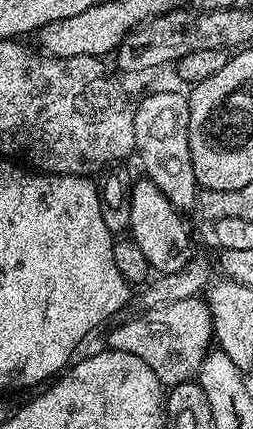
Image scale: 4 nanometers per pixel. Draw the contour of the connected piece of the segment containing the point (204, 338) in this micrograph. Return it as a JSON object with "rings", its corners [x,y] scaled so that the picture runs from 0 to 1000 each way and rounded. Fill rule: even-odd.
{"rings":[[[806,692],[692,699],[692,709],[565,723],[522,737],[530,741],[498,751],[458,753],[466,760],[431,779],[427,814],[549,830],[549,839],[628,876],[640,902],[704,900],[775,883],[787,848],[802,848],[802,830],[826,823],[846,795],[838,737]]]}

